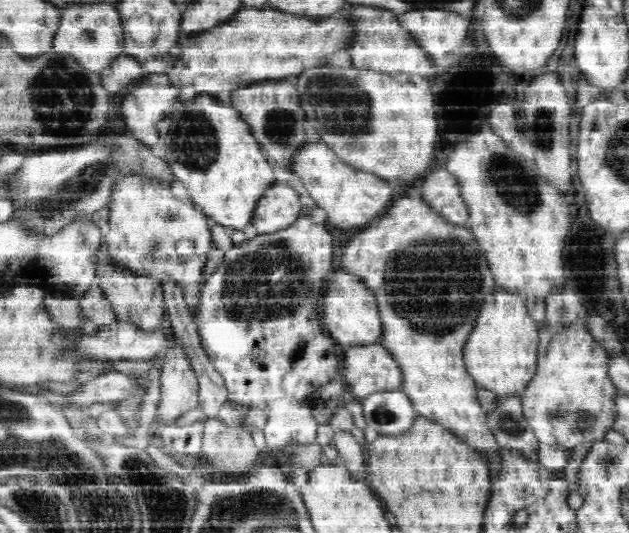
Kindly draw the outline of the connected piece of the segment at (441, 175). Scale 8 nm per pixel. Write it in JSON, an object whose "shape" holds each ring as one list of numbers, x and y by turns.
{"shape":[[442,168,440,172,430,174,424,184,423,196,438,211,442,208,450,220,458,220,458,224,466,224,470,220,470,206,462,194,462,182,450,170]]}

